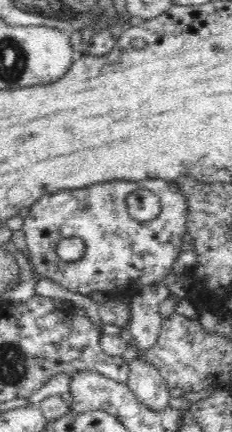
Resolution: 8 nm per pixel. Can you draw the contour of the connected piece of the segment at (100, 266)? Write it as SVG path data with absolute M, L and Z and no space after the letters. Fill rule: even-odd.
M145 179L143 181L117 180L95 183L94 185L65 191L57 191L51 195L43 195L30 207L28 216L24 218L22 230L25 234L28 257L32 274L39 280L47 277L55 283L79 295L89 293L127 293L134 294L143 286L162 281L172 272L175 259L181 254L181 238L187 232L188 203L174 181L165 179ZM137 189L149 189L161 202L161 213L149 222L141 223L128 214L127 197ZM67 237L80 237L86 250L77 261L63 262L57 255L57 243Z

